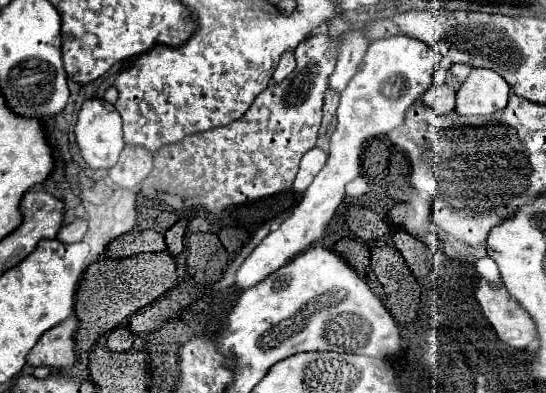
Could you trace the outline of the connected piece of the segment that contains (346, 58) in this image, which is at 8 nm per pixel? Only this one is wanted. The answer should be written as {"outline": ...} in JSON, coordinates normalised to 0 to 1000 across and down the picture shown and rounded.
{"outline":[[[654,76],[632,81],[632,102],[628,102],[628,117],[621,132],[617,168],[614,168],[610,188],[603,193],[603,229],[625,234],[636,219],[636,209],[658,173],[665,142],[672,132],[672,117],[676,117],[672,102]]]}

